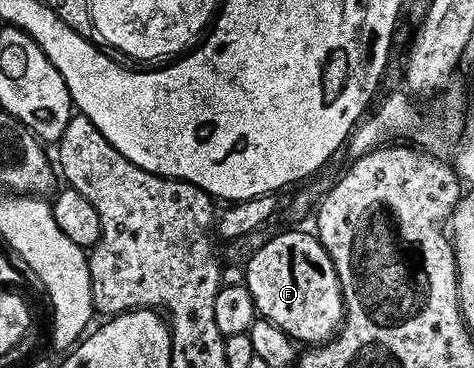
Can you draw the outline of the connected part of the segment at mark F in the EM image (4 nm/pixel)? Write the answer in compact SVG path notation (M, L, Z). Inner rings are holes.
M282 232L271 240L266 240L250 256L246 264L244 287L250 291L255 313L261 319L271 320L280 330L289 334L290 339L306 346L317 346L330 339L338 331L344 309L342 306L342 287L336 274L336 266L324 250L317 235L306 232Z

